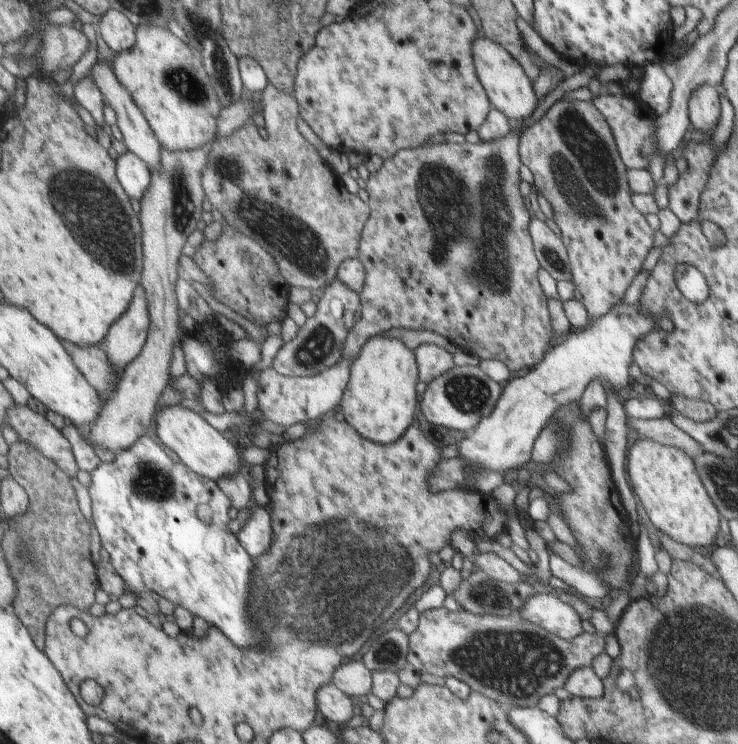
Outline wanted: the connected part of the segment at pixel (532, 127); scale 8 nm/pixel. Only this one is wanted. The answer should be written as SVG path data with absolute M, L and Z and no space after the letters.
M559 100L545 110L536 122L524 125L518 156L531 175L535 191L548 202L553 211L553 222L559 229L560 240L567 254L571 284L581 295L580 301L588 318L603 316L615 304L624 300L623 294L639 272L643 258L649 254L653 232L635 206L631 206L625 182L625 166L617 156L617 146L605 118L591 102Z

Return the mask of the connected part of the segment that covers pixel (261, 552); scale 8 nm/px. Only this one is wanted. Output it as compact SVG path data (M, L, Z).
M263 507L253 508L252 516L243 522L236 536L250 556L255 556L256 560L265 556L275 539L268 510Z

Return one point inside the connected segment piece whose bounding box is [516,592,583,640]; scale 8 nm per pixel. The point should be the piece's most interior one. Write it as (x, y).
(546, 610)

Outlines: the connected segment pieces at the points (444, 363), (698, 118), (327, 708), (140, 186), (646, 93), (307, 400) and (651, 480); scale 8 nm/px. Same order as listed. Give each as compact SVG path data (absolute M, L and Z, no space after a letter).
M423 344L413 352L418 364L419 382L431 383L431 380L438 379L443 372L450 371L454 366L452 354L441 346Z
M707 85L695 88L688 101L689 129L705 133L716 126L719 117L719 96L715 88Z
M323 684L318 689L315 704L325 720L336 725L347 723L353 716L353 704L349 696L340 692L333 684Z
M131 151L119 155L117 164L121 185L126 189L131 199L141 202L145 192L151 186L151 180L153 180L150 168L137 154L133 154Z
M659 63L645 64L643 74L639 78L639 103L653 112L655 116L661 116L669 108L669 96L671 95L671 82L661 69Z
M340 358L321 374L305 377L283 376L269 366L256 378L257 413L284 428L297 423L312 424L316 418L321 418L322 414L337 409L342 393L346 391L346 385L349 383L351 366L352 361L349 358Z
M631 437L626 479L649 522L667 538L692 548L709 546L717 534L717 506L711 501L694 460L675 446L663 446L647 438Z

